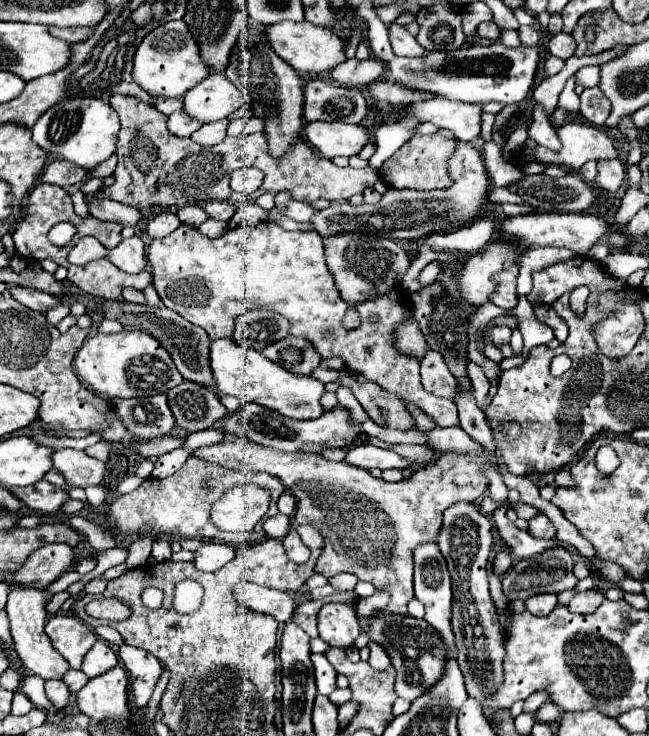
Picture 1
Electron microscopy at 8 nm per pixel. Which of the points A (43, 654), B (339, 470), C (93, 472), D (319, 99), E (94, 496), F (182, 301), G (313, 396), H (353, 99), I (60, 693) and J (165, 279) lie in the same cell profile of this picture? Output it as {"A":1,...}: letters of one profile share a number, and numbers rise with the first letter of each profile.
{"A":1,"B":2,"C":3,"D":4,"E":5,"F":6,"G":7,"H":4,"I":8,"J":6}

